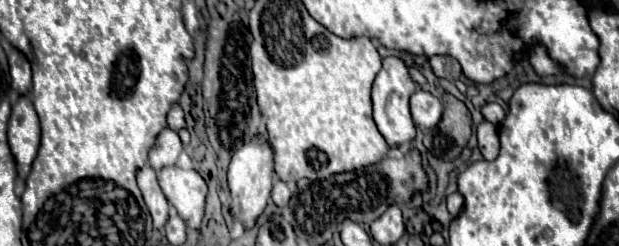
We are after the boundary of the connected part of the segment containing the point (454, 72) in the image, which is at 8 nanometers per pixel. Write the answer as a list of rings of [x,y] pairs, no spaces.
[[[444,54],[442,56],[432,56],[430,66],[432,66],[432,72],[438,78],[446,78],[446,80],[458,80],[458,76],[462,74],[460,64],[452,56],[444,56]]]

